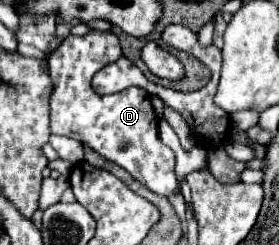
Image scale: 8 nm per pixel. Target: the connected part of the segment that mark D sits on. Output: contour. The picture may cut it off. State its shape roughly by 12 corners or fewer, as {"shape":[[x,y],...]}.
{"shape":[[112,31],[68,35],[48,57],[50,129],[150,191],[178,189],[150,95],[92,91]]}

